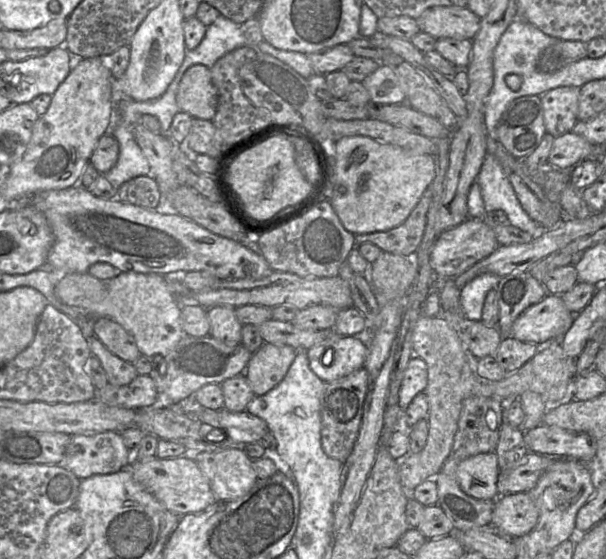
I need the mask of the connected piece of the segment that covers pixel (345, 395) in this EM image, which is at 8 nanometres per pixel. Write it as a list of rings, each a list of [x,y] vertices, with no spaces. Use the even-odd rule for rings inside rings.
[[[364,367],[341,379],[326,383],[320,412],[321,444],[328,457],[344,463],[351,454],[362,423],[367,391],[368,373]]]

